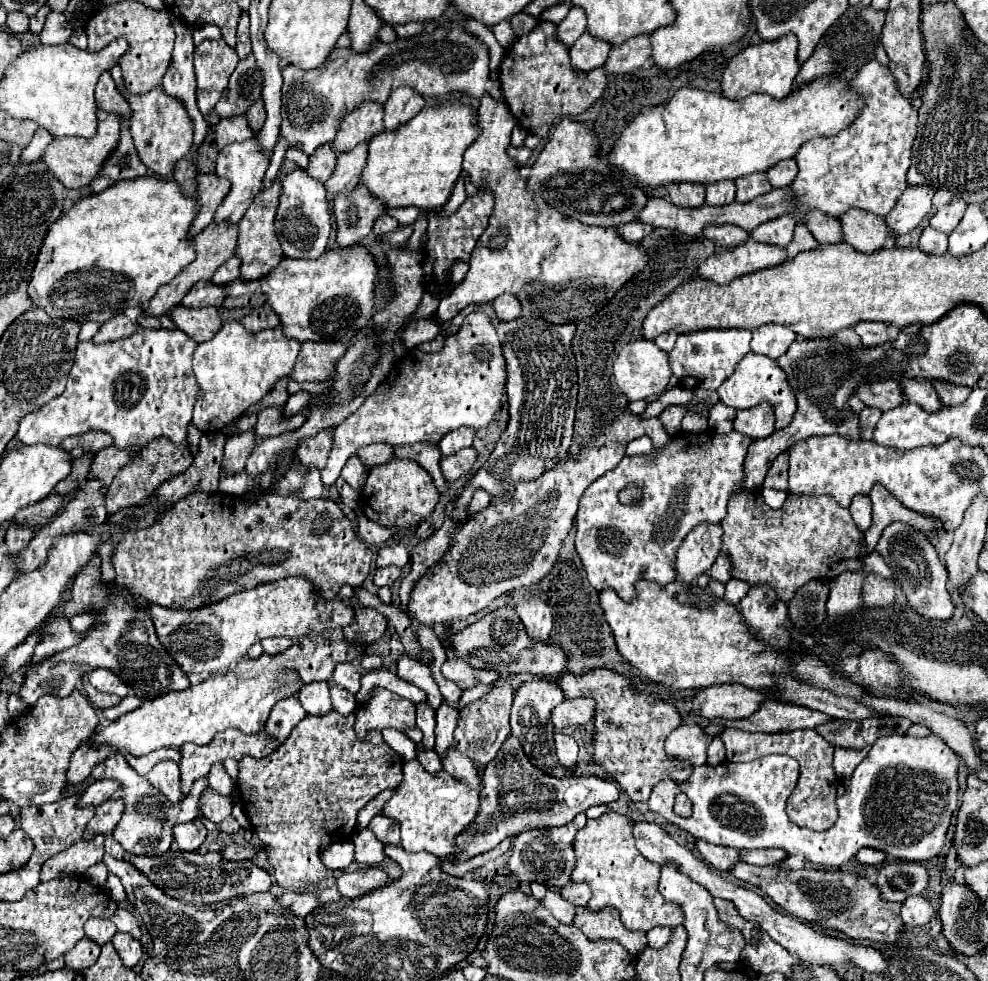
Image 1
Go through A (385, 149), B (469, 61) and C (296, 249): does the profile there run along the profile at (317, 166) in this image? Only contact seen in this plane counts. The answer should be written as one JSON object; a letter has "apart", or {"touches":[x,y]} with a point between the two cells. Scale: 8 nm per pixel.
{"A":"apart","B":{"touches":[319,146]},"C":{"touches":[313,177]}}

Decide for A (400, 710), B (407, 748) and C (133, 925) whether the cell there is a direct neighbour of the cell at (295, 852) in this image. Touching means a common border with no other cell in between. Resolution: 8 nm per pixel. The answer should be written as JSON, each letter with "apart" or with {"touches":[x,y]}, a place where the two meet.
{"A":{"touches":[355,730]},"B":{"touches":[391,747]},"C":"apart"}

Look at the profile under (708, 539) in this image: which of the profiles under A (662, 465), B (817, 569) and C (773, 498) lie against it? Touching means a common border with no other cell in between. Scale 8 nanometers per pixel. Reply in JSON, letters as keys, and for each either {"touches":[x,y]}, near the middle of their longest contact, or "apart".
{"A":{"touches":[683,540]},"B":{"touches":[721,536]},"C":"apart"}

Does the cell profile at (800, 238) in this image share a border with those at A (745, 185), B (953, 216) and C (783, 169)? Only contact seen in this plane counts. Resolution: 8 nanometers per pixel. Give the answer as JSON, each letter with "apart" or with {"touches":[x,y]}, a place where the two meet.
{"A":"apart","B":"apart","C":"apart"}

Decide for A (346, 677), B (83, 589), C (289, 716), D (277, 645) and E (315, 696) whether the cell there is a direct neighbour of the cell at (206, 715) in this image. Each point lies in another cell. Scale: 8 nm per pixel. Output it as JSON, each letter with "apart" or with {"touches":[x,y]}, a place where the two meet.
{"A":{"touches":[335,668]},"B":{"touches":[166,693]},"C":{"touches":[274,705]},"D":{"touches":[279,653]},"E":{"touches":[310,683]}}

